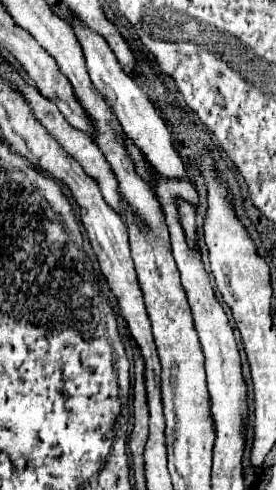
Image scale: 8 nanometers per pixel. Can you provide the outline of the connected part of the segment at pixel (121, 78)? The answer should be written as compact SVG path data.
M76 17L72 19L70 25L72 25L72 31L74 31L80 47L82 47L88 75L94 81L94 87L104 95L106 103L110 105L110 109L118 117L120 125L124 127L126 137L130 137L132 143L138 145L138 149L144 153L146 161L150 165L154 165L154 169L160 175L170 177L170 179L180 179L180 177L188 179L188 173L186 173L186 169L184 169L184 165L180 161L180 155L178 155L178 151L172 145L170 131L168 131L166 123L162 121L162 117L158 115L158 111L154 109L154 105L150 103L150 99L144 93L144 89L120 67L118 59L112 55L112 49L102 39L102 35L98 35L96 31L92 31L84 23L80 23L80 19L76 19Z

